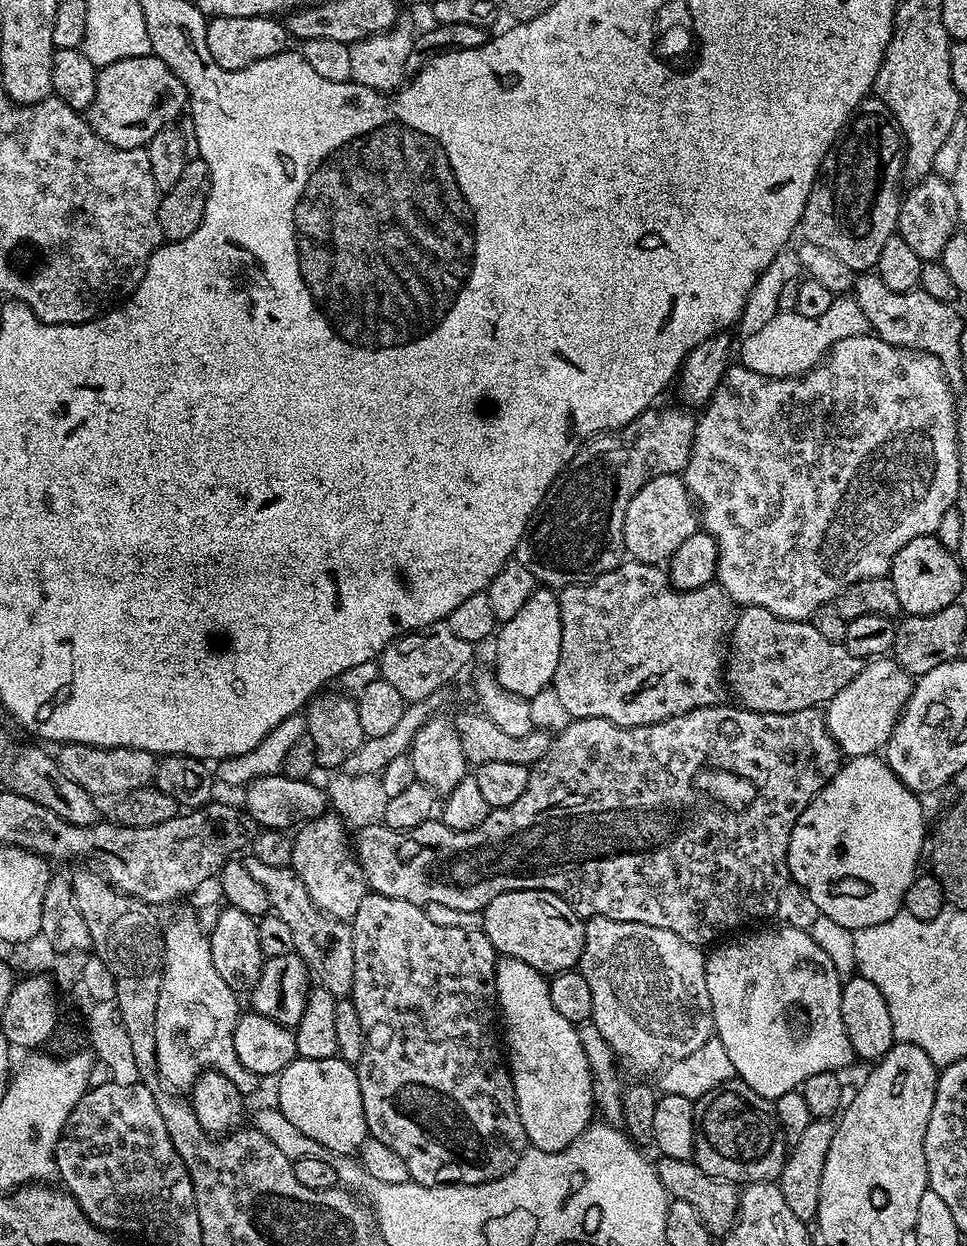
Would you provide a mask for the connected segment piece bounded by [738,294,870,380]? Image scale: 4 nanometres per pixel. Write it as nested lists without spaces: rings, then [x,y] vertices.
[[[848,294],[835,297],[826,310],[818,318],[802,318],[794,310],[791,312],[777,311],[761,328],[756,328],[744,341],[738,344],[738,360],[745,368],[754,370],[754,374],[762,374],[770,378],[786,378],[800,376],[819,364],[832,348],[844,338],[863,336],[869,331],[870,325],[866,314],[858,306],[855,298]]]

